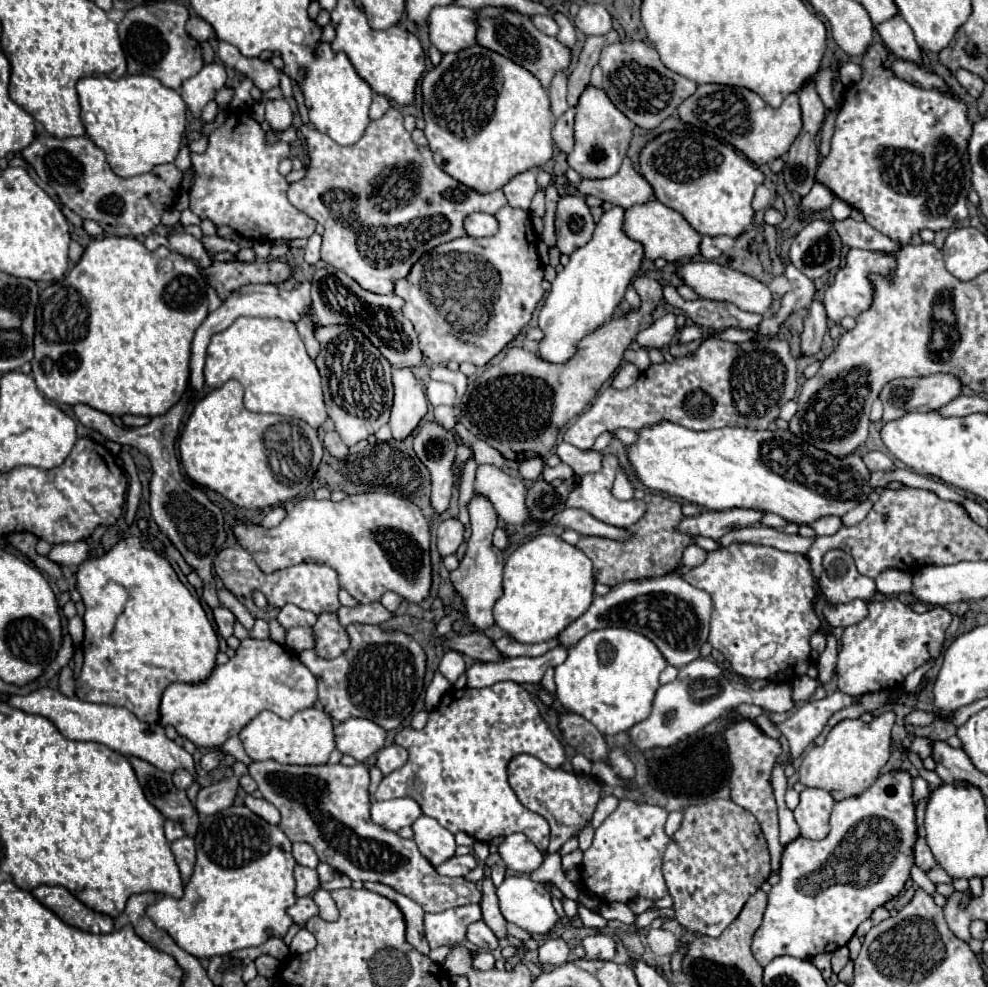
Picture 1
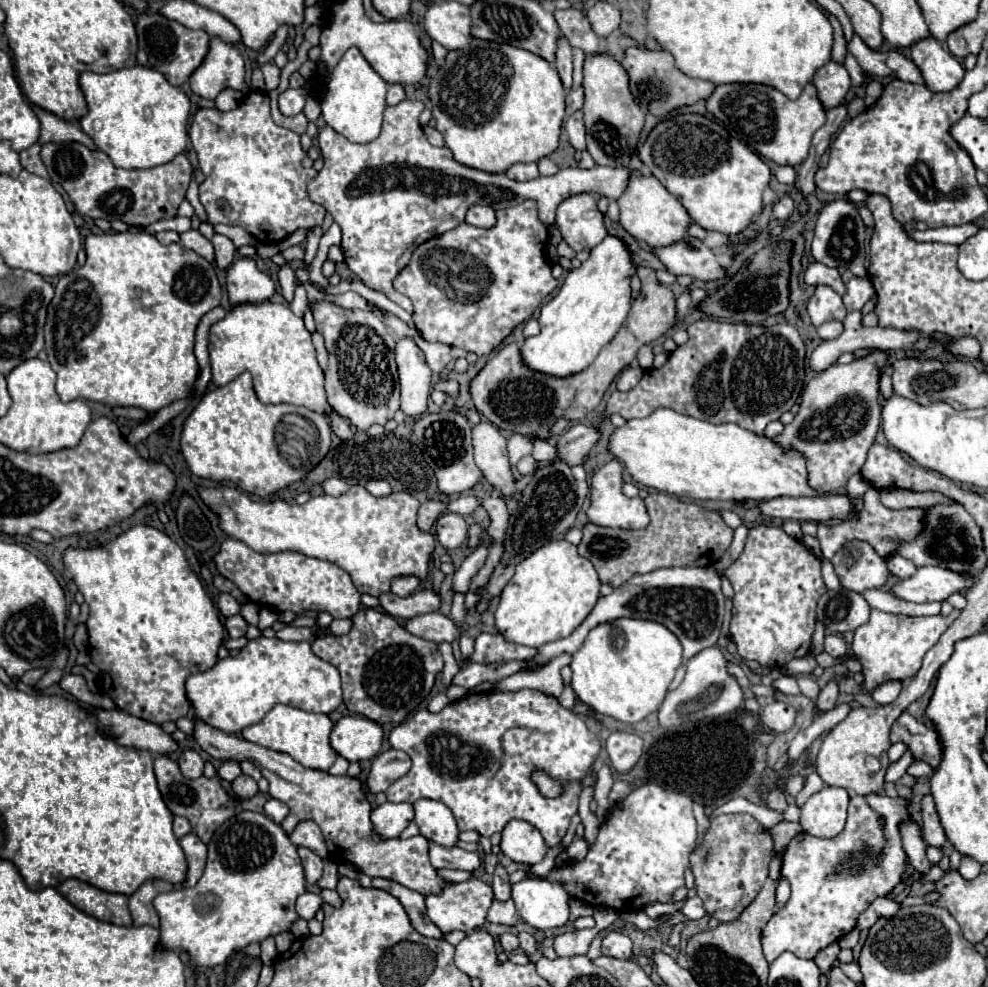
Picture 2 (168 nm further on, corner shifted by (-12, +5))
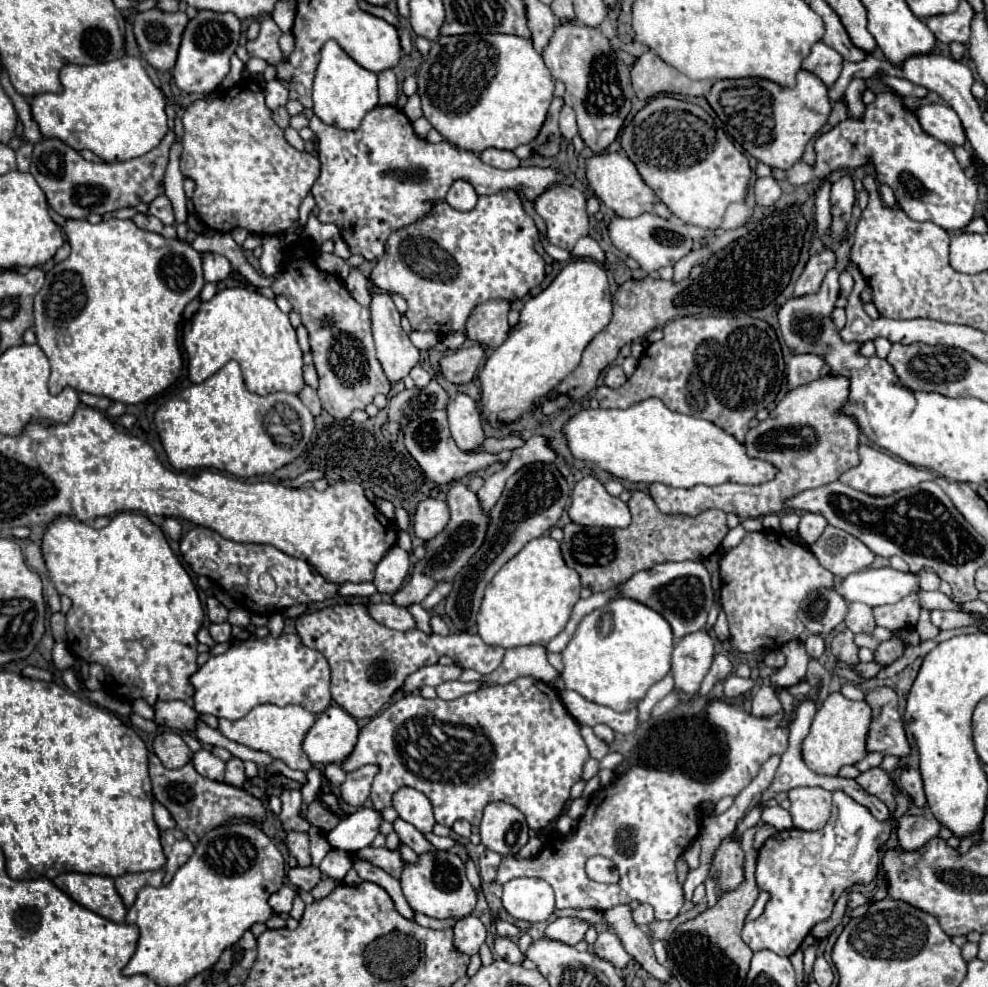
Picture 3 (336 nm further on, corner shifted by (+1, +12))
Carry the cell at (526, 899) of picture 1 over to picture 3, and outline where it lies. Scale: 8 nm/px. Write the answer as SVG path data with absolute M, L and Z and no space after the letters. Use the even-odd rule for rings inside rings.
M512 879L504 885L502 905L514 919L546 921L554 913L554 891L544 879Z

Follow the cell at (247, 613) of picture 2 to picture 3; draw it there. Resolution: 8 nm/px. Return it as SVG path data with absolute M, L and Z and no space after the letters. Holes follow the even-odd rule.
M232 609L228 615L228 623L230 625L240 625L240 627L248 627L250 623L250 613L244 609Z

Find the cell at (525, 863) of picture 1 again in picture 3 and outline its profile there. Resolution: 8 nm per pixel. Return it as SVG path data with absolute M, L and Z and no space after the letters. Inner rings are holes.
M492 801L484 807L480 839L488 849L500 855L518 853L528 841L526 819L514 805Z

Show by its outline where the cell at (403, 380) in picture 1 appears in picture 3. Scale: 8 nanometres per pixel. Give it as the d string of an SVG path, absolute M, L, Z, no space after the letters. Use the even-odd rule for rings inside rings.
M370 293L372 301L370 301L370 321L372 321L372 337L374 337L374 345L376 345L376 357L386 373L386 377L396 383L402 381L410 369L418 363L418 349L414 347L414 343L410 341L408 333L404 333L402 325L400 325L400 313L392 301L392 297L388 293Z

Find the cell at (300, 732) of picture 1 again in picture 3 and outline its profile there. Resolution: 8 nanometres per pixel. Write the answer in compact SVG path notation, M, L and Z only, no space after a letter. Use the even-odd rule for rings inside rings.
M258 705L254 707L246 717L238 721L228 721L228 719L218 719L218 731L240 745L246 745L256 751L264 751L280 761L284 761L290 769L298 771L308 771L312 763L306 759L306 753L302 751L302 739L306 731L314 725L314 713L306 711L300 705L288 705L288 707L278 707L278 705Z

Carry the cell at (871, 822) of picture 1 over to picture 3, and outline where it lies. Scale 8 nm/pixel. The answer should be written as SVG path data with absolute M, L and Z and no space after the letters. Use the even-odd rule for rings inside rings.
M876 767L870 771L864 771L856 777L856 783L870 795L876 795L880 801L886 803L886 807L890 809L890 819L888 821L878 821L872 817L872 813L862 807L860 803L856 803L852 797L848 797L844 791L834 791L834 801L832 801L832 817L830 823L822 829L822 831L800 831L800 829L788 829L788 831L780 831L776 835L772 835L762 849L758 851L758 861L756 861L756 883L760 891L770 893L770 901L764 907L764 913L752 921L746 923L742 929L742 939L744 943L752 949L752 951L774 951L776 955L784 955L790 957L804 941L804 937L808 935L808 931L812 929L812 925L826 921L832 913L832 907L836 903L836 899L852 885L866 885L870 881L874 881L874 877L878 875L878 865L880 865L880 845L884 845L892 833L892 825L894 825L894 809L896 809L896 801L894 801L894 781L892 777Z

